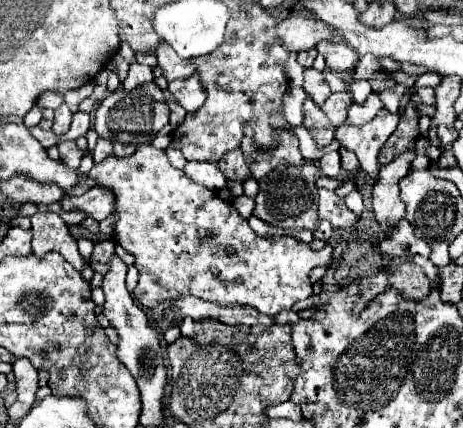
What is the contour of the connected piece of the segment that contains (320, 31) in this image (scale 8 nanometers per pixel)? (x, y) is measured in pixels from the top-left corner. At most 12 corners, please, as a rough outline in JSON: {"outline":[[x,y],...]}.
{"outline":[[289,16],[277,24],[287,50],[309,50],[333,38],[317,18]]}

